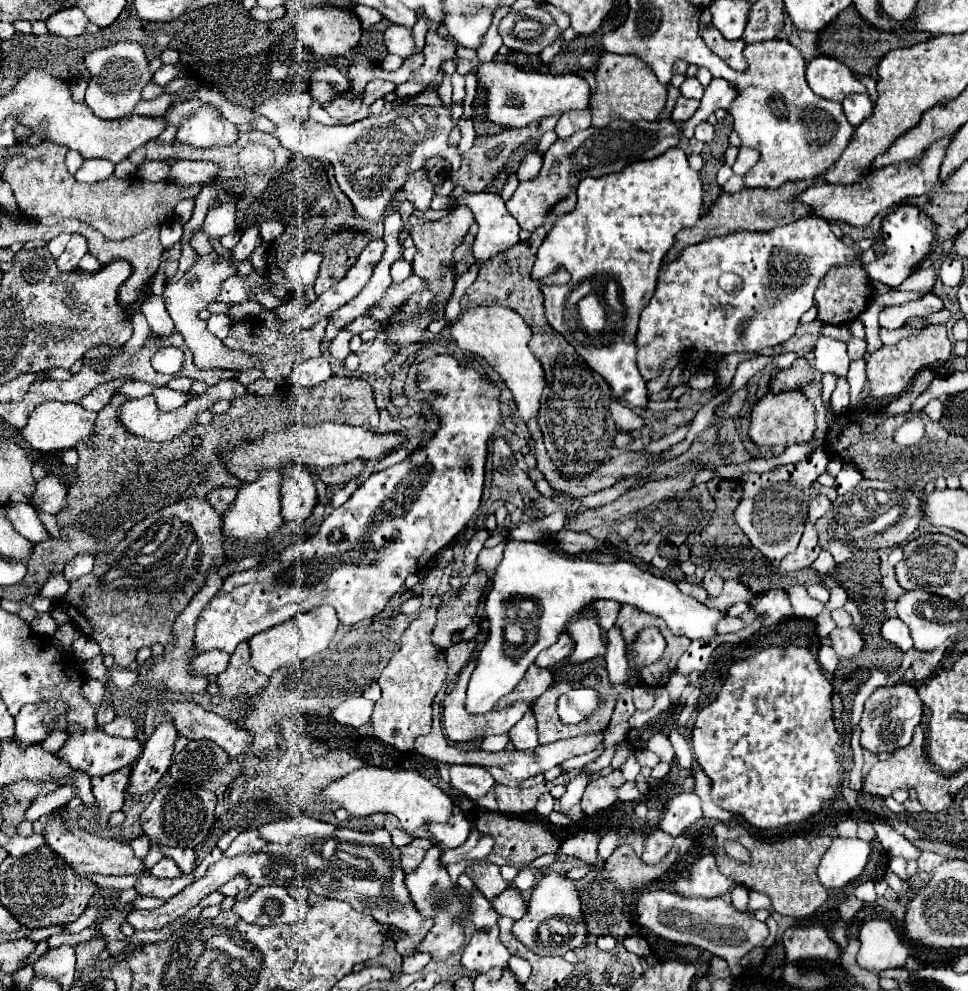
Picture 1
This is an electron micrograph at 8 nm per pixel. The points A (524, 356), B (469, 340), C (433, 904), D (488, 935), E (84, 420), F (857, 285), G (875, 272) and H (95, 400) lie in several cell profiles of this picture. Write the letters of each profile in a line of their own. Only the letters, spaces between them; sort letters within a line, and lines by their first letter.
A B
C
D
E
F
G
H

